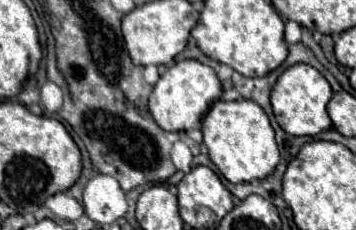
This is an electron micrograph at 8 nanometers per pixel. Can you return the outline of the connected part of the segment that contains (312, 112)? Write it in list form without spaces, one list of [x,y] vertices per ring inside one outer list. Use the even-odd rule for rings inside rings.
[[[298,63],[286,69],[278,77],[272,89],[272,109],[274,109],[276,121],[288,135],[318,135],[332,127],[332,119],[326,113],[326,105],[330,97],[332,97],[332,89],[330,89],[330,83],[324,79],[324,75],[310,65]]]

